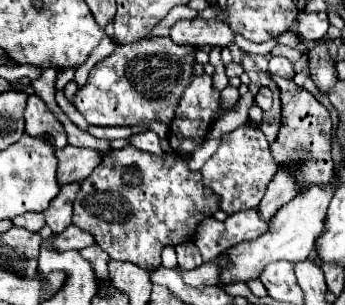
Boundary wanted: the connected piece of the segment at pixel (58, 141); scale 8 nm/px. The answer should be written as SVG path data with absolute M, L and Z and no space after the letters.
M38 95L28 97L24 117L26 117L26 133L30 137L46 137L46 141L50 141L54 149L62 149L68 145L62 123L52 115L52 111Z

